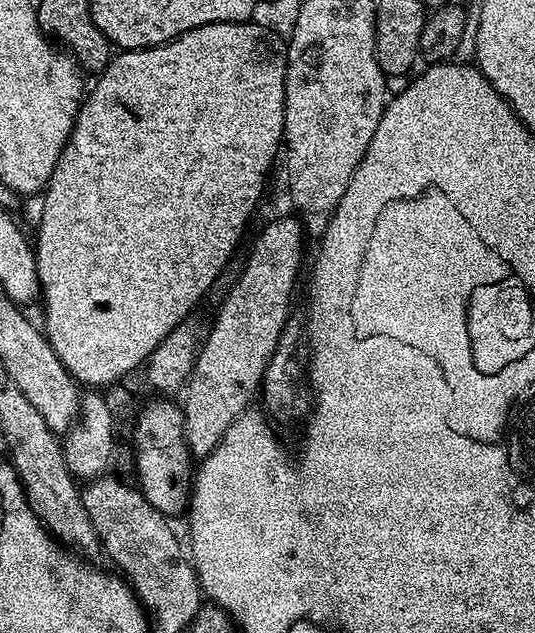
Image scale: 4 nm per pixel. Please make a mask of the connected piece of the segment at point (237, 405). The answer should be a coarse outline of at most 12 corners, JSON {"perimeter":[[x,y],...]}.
{"perimeter":[[269,221],[201,345],[183,436],[207,457],[289,323],[302,223]]}

